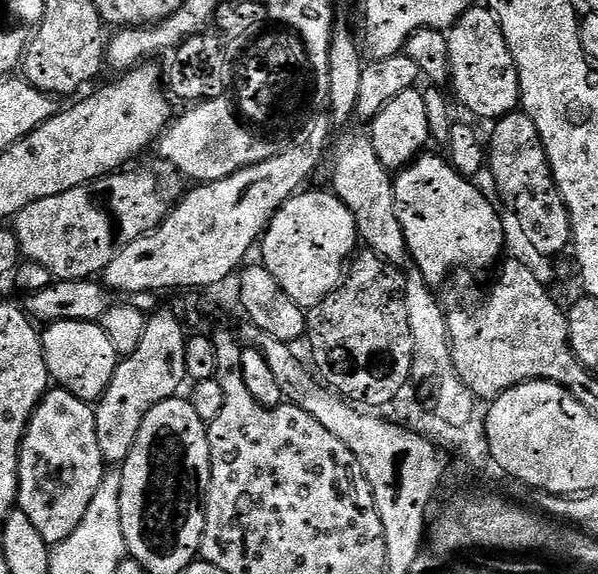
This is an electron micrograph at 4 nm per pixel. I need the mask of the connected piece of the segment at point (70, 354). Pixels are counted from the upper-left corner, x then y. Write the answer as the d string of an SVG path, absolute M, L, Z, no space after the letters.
M63 320L48 323L41 334L41 347L50 379L60 389L90 404L103 397L117 371L119 355L115 344L111 344L111 336L95 322Z

